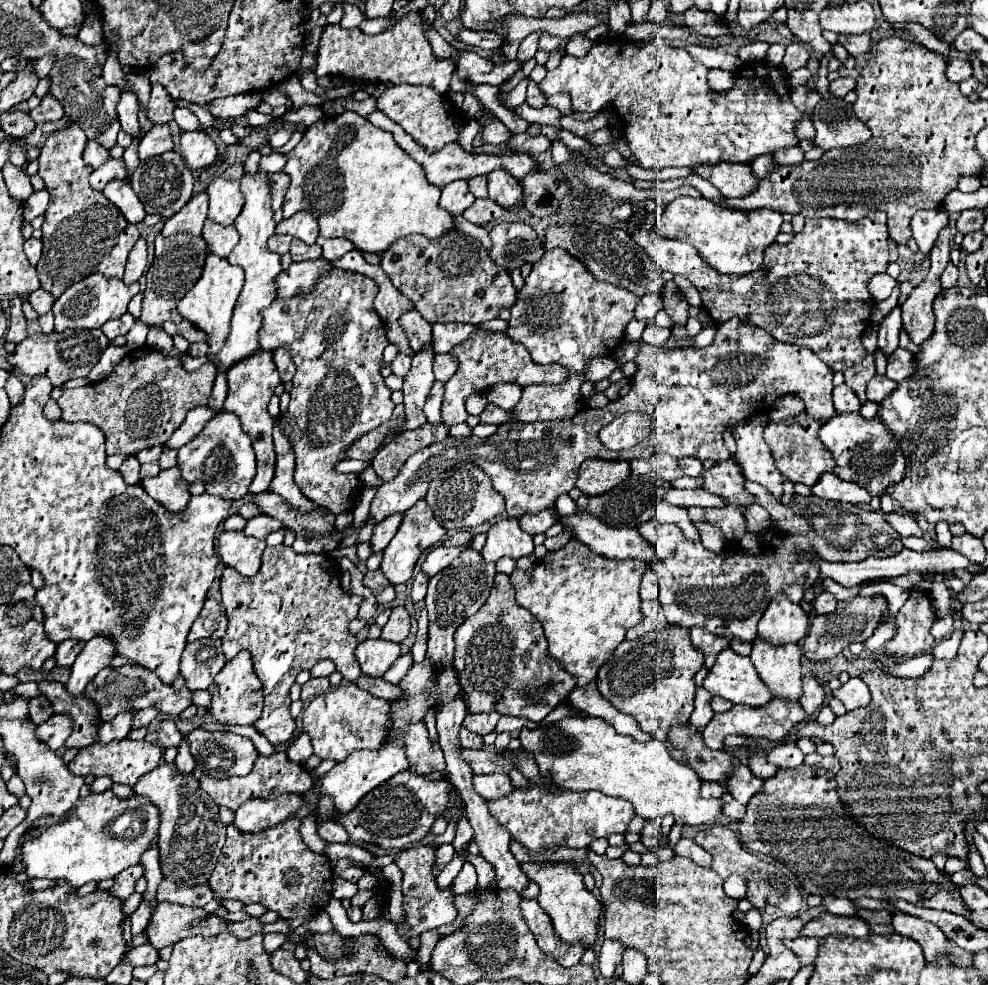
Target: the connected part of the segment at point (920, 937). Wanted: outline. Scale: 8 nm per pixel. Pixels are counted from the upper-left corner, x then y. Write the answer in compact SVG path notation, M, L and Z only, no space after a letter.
M896 911L892 915L892 927L896 933L910 937L916 943L920 943L924 957L930 963L934 963L936 957L948 955L952 959L952 963L958 967L970 967L972 965L972 955L968 951L960 949L958 945L954 945L954 941L950 941L934 923L928 923L924 919Z

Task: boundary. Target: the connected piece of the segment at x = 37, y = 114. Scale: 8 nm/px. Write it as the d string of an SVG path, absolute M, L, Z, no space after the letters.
M46 95L42 97L42 103L30 111L30 117L40 123L40 121L58 121L64 117L64 109L62 105L52 97L52 95Z

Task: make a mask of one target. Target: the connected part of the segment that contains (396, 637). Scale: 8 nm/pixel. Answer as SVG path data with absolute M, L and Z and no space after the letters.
M394 607L388 623L382 629L382 639L402 643L410 635L410 615L404 607Z

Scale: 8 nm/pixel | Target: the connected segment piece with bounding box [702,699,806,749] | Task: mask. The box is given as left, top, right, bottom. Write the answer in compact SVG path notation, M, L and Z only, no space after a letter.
M772 699L766 707L738 707L734 705L726 713L716 713L712 721L706 725L702 733L702 741L710 749L722 749L724 747L724 737L734 733L734 735L744 735L744 737L764 737L772 741L782 741L792 727L796 727L800 721L806 721L806 711L798 701L784 701L784 699Z

